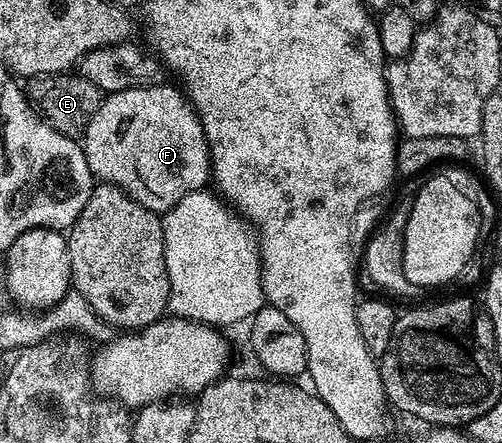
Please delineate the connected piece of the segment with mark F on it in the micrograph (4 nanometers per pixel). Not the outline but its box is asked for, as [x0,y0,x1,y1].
[81,84,212,216]

